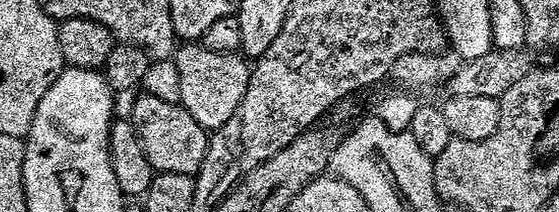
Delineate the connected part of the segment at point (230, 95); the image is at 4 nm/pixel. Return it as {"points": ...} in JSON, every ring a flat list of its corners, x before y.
{"points":[[185,44,176,51,175,61,179,76,183,80,183,100,181,105,204,130,216,132,223,129,239,112,249,91,251,66,240,53,206,50,201,44]]}

